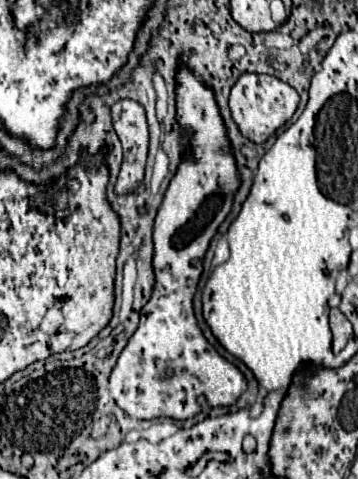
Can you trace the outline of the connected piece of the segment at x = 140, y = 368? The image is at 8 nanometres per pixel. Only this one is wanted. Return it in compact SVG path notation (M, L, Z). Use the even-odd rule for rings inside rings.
M178 69L178 97L176 97L176 113L178 123L190 131L190 153L188 159L180 165L178 173L170 181L164 201L158 209L156 223L154 223L154 291L150 301L140 309L140 323L134 335L128 339L126 347L122 349L112 373L110 373L110 395L114 397L116 405L134 419L156 419L156 417L170 417L170 419L190 419L198 415L204 407L228 407L238 401L242 391L246 391L246 377L228 363L202 335L194 309L192 299L198 287L198 279L203 272L200 261L208 249L210 239L218 231L218 225L226 219L232 209L234 193L240 185L236 175L234 157L228 155L226 145L226 127L222 125L222 117L218 113L214 91L206 87L190 69Z

